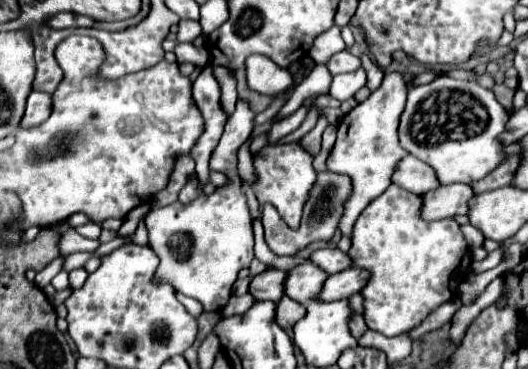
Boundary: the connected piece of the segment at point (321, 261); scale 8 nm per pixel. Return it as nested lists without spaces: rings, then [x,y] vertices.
[[[318,249],[312,251],[308,259],[326,273],[338,273],[350,265],[350,257],[340,249]]]

